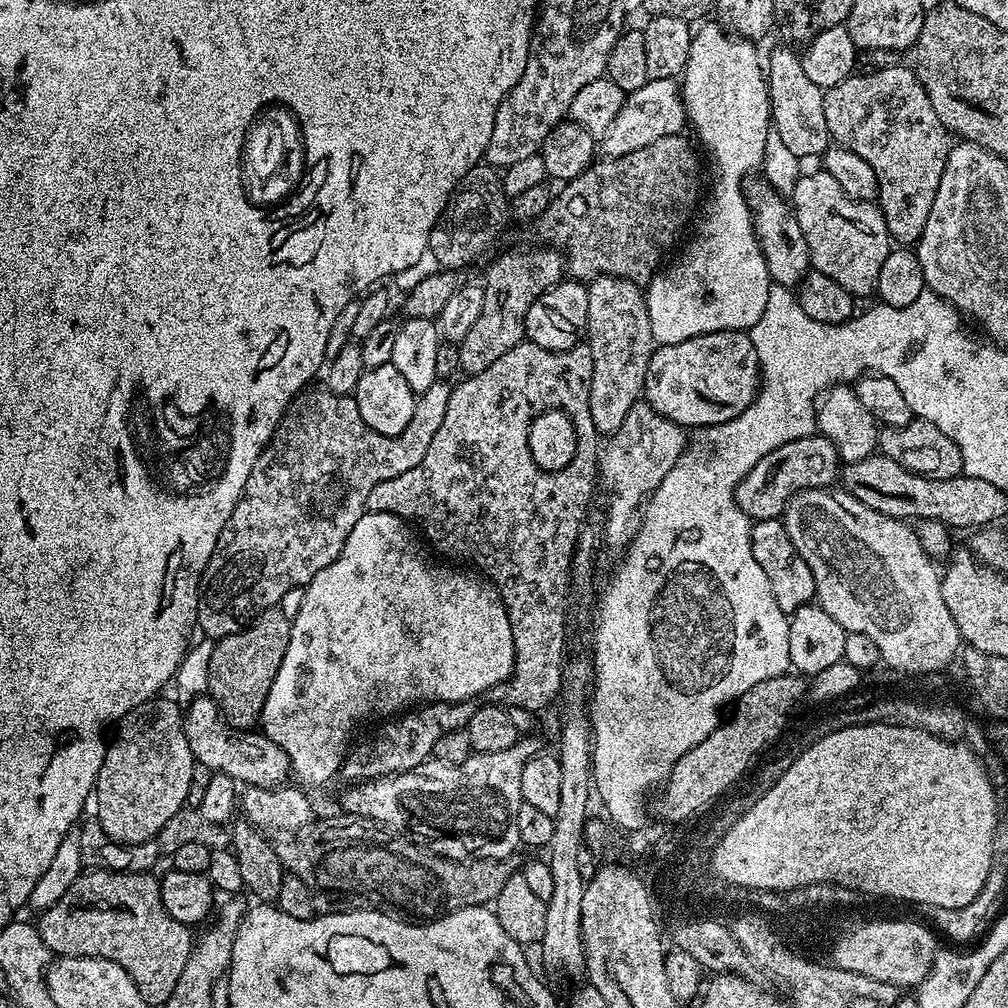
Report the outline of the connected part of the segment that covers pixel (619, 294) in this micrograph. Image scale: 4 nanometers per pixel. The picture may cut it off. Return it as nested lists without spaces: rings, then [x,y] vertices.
[[[597,276],[595,280],[588,284],[588,330],[586,333],[586,343],[592,361],[594,362],[594,370],[590,378],[590,418],[594,418],[594,426],[601,437],[607,438],[616,432],[622,426],[622,422],[626,420],[626,414],[630,414],[630,410],[641,399],[644,391],[644,383],[646,382],[646,370],[650,366],[650,358],[654,351],[654,341],[652,339],[652,331],[650,330],[650,314],[648,307],[644,301],[645,293],[642,291],[641,285],[630,282],[626,278],[618,278],[617,276]]]

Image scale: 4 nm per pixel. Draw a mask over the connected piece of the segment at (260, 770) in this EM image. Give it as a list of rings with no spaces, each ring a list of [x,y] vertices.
[[[205,694],[187,701],[183,709],[184,733],[186,742],[190,742],[190,754],[196,760],[209,767],[212,772],[221,772],[231,780],[253,788],[274,788],[289,779],[290,765],[286,754],[263,731],[235,728],[220,712],[220,708]]]

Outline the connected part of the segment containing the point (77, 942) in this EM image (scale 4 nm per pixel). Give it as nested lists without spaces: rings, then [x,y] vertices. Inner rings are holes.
[[[84,870],[80,877],[54,902],[54,906],[39,913],[38,927],[42,942],[57,957],[97,956],[110,962],[118,962],[122,970],[138,986],[149,1006],[163,1006],[181,977],[194,945],[193,929],[166,914],[160,897],[160,881],[148,872],[114,872],[108,870]]]

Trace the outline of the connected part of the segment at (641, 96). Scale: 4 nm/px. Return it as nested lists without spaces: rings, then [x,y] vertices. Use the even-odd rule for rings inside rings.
[[[675,79],[648,80],[642,90],[634,90],[624,97],[624,105],[618,110],[614,122],[606,130],[604,136],[599,137],[598,148],[605,157],[621,156],[630,154],[630,150],[642,150],[642,146],[650,146],[650,142],[658,142],[658,138],[666,138],[683,133],[686,128],[686,113],[682,103],[681,93]]]

